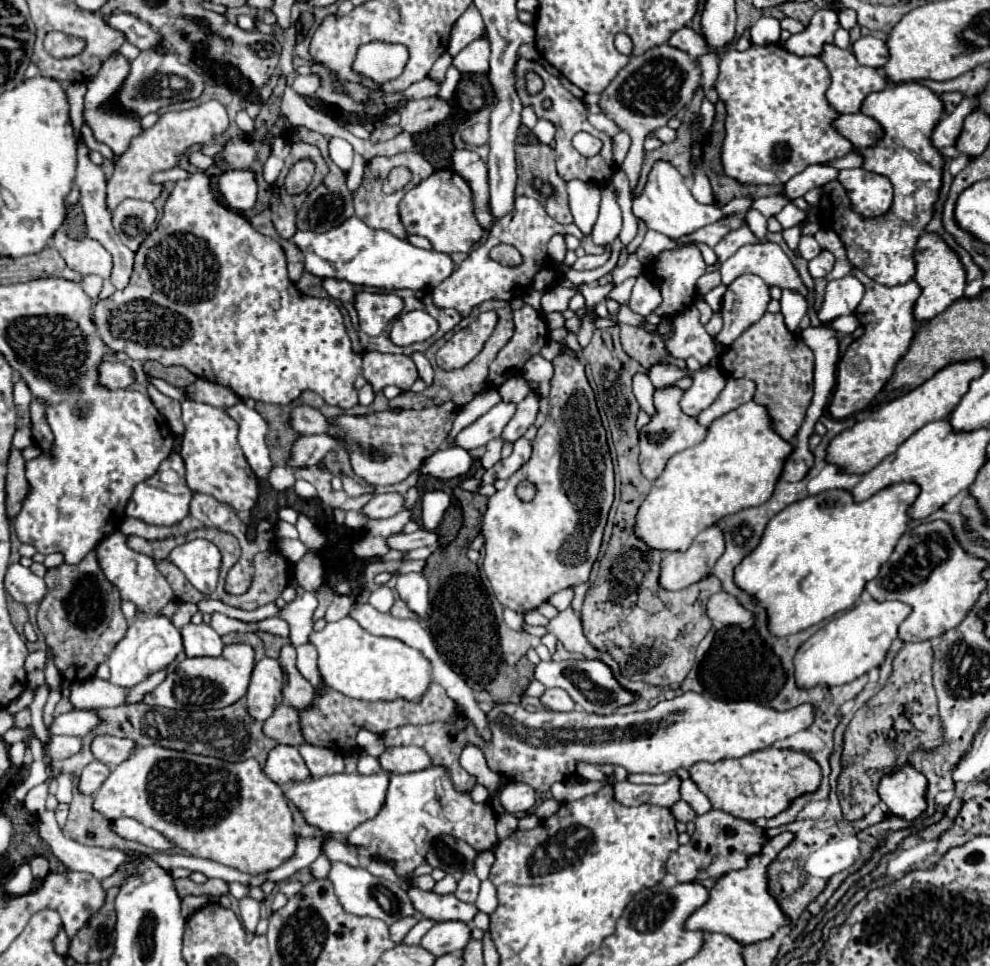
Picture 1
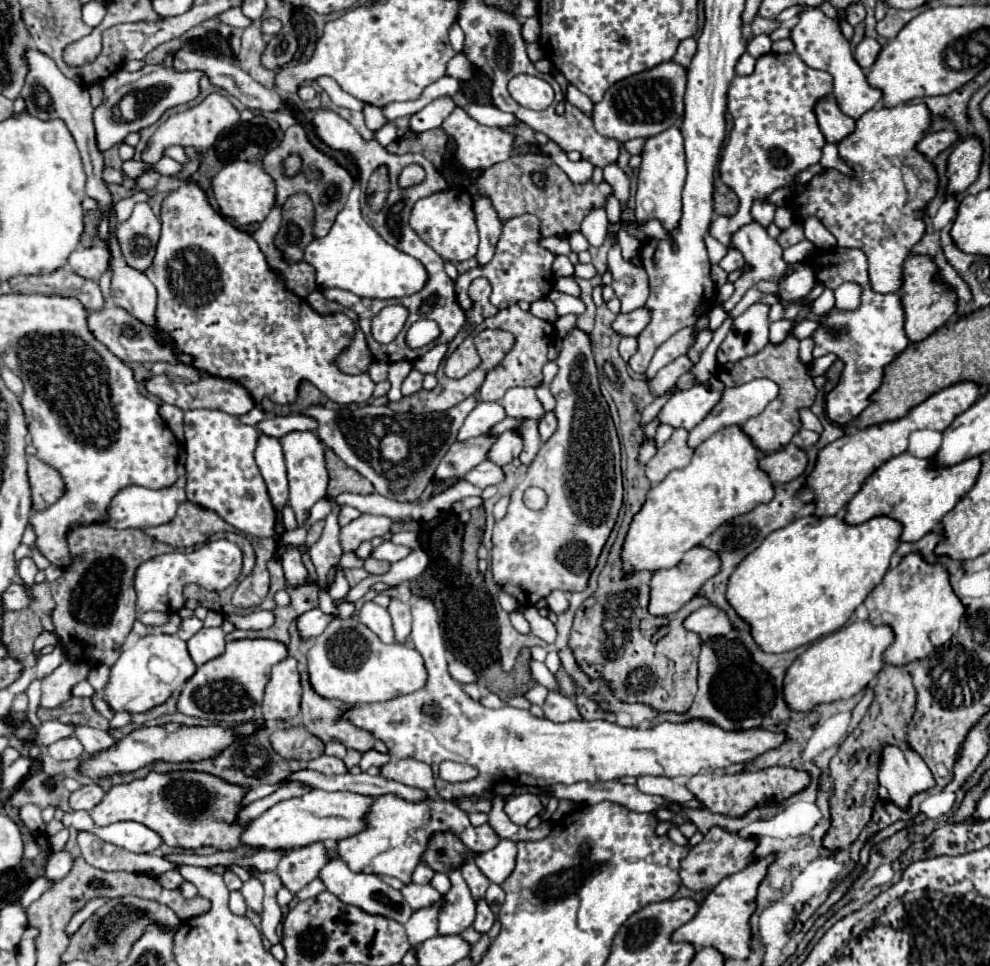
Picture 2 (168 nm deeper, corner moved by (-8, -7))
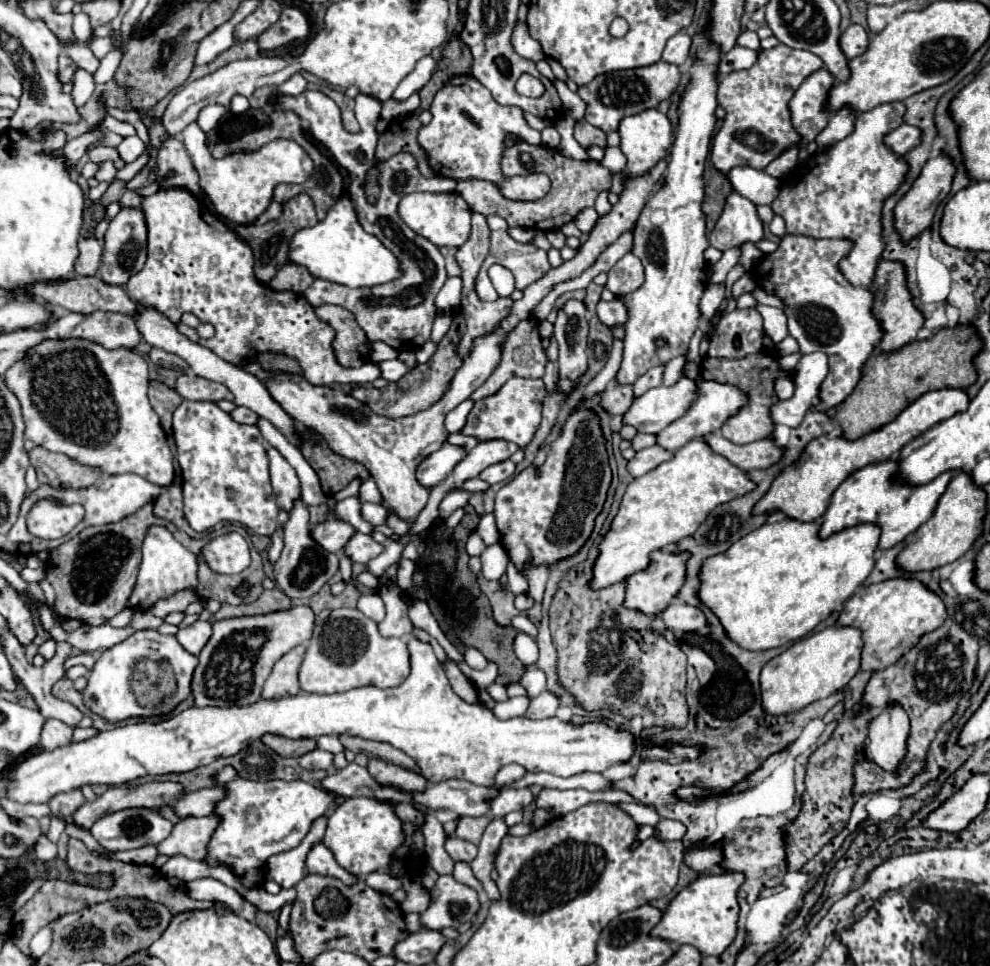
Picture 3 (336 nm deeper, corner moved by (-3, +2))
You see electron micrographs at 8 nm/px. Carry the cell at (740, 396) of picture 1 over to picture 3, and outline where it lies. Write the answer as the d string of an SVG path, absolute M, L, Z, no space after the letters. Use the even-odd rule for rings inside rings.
M697 376L697 386L699 386L699 398L689 408L689 412L683 418L679 418L677 422L671 422L665 430L661 430L657 434L657 442L671 452L679 450L693 438L703 438L707 434L717 432L725 424L725 418L729 418L729 414L737 414L737 410L741 410L741 406L745 406L745 402L749 402L749 398L745 398L745 394L741 394L741 390L737 390L737 386L729 386L729 384L721 384L721 382L705 382L705 378L701 378L701 376Z

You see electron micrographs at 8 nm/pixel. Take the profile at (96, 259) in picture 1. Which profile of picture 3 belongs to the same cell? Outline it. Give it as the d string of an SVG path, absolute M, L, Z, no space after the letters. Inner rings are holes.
M81 238L79 240L79 258L75 262L75 274L79 276L93 276L101 266L103 244L95 238Z

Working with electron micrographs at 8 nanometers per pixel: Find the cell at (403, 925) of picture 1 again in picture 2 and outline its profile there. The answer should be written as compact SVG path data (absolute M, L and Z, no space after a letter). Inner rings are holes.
M434 903L432 907L426 907L426 909L418 909L404 925L408 939L414 947L420 947L426 939L432 939L438 935L438 909L440 909L440 903Z

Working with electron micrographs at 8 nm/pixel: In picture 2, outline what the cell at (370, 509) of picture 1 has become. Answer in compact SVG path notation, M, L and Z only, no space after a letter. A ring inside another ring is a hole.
M360 515L350 525L340 529L340 545L344 553L356 551L362 541L370 541L372 537L382 537L390 529L388 517L376 517L376 515Z

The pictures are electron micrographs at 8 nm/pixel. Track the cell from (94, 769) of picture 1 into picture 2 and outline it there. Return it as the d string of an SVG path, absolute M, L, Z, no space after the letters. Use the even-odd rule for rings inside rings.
M84 785L80 791L70 795L68 803L70 803L70 807L74 811L78 811L78 809L90 811L92 807L96 807L102 801L102 797L104 797L102 787L98 787L98 785Z

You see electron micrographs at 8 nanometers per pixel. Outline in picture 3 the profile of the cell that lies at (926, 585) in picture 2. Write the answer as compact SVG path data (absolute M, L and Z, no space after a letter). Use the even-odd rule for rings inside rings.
M897 576L857 588L857 592L845 602L839 614L839 624L855 626L863 632L865 646L861 654L861 670L875 672L899 662L923 634L937 630L945 618L947 608L933 590L929 590L919 578Z

